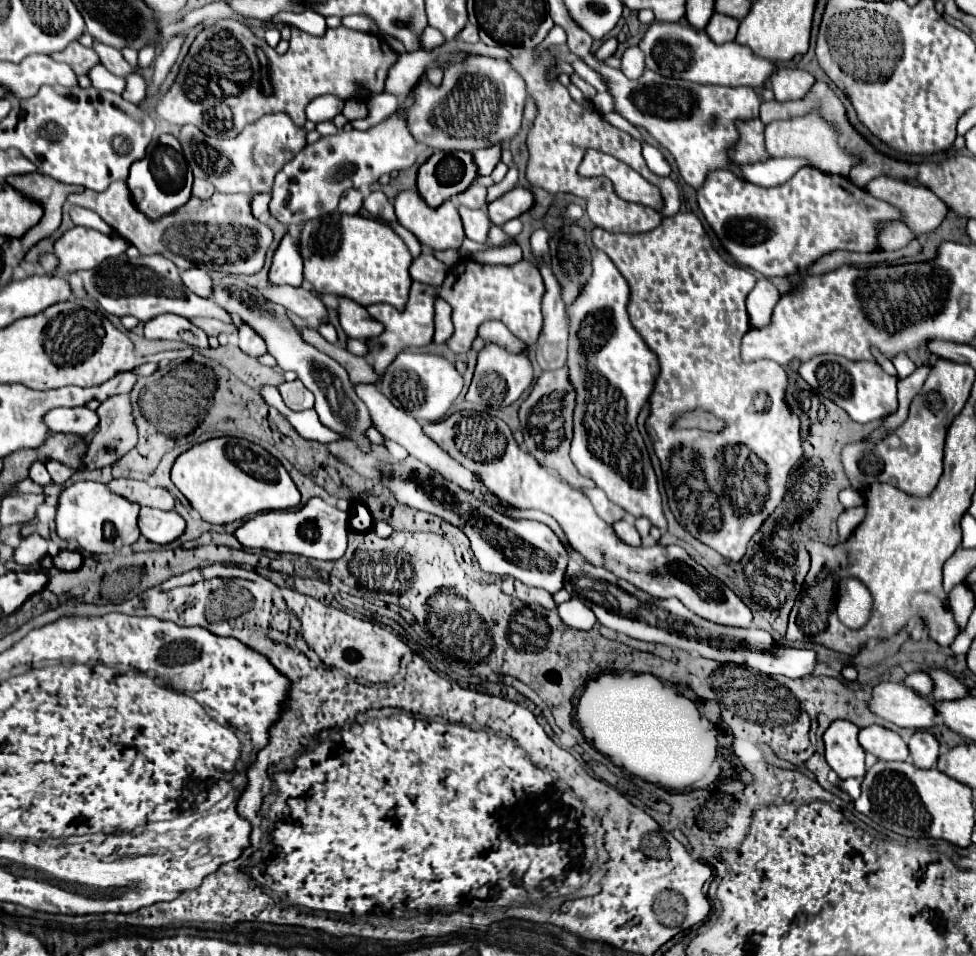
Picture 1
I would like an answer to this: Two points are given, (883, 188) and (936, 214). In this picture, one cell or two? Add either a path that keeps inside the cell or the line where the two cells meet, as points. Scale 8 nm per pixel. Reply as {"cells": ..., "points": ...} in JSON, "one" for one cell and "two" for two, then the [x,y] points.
{"cells":"one","points":[[916,206]]}

